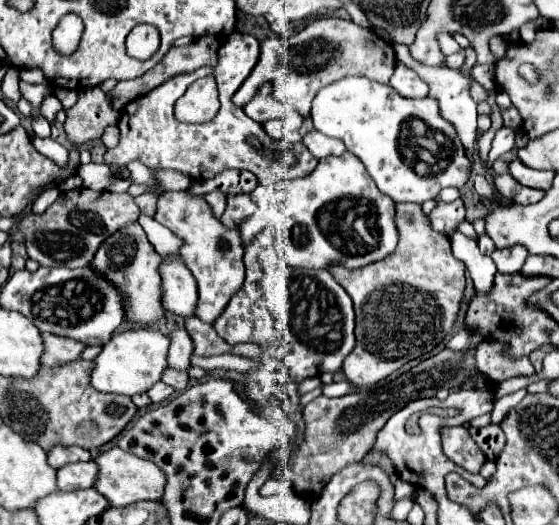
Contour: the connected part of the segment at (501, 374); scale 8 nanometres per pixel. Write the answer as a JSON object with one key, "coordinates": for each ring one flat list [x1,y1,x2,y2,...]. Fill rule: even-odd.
{"coordinates":[[480,342,476,348,476,368,488,376,492,384,504,382,504,378,514,376,532,376,534,366,528,358,508,360,504,354,500,354,502,346,496,346,496,342]]}

